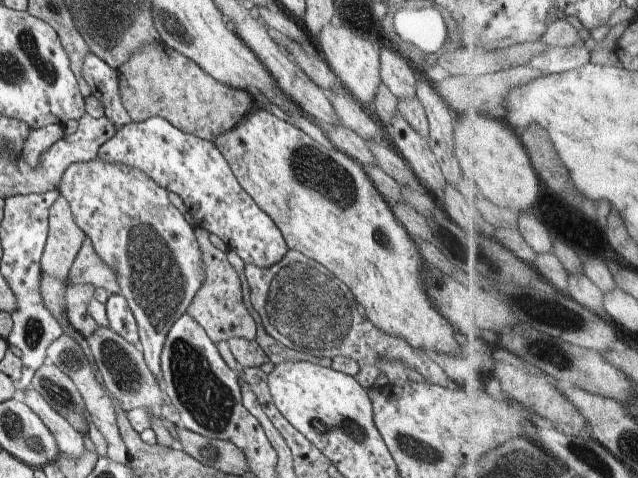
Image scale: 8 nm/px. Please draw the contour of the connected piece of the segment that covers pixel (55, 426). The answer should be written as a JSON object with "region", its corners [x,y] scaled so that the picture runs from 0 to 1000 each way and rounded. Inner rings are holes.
{"region":[[[50,808],[31,828],[34,835],[78,895],[94,946],[107,950],[110,958],[125,958],[136,944],[132,933],[130,910],[113,895],[88,858],[56,820]]]}

